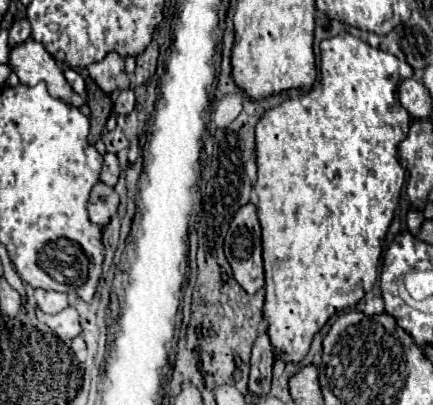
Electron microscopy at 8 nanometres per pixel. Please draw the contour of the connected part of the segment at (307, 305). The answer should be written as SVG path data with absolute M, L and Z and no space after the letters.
M341 32L335 38L323 40L320 43L320 50L321 76L319 84L313 84L313 88L309 92L301 94L299 98L287 98L281 104L277 104L275 108L267 110L257 124L257 140L255 140L259 170L257 170L257 182L255 182L253 190L259 196L257 215L261 228L263 228L263 262L265 262L263 316L269 322L267 334L271 338L275 354L279 352L283 356L283 360L287 360L287 362L299 362L309 352L313 336L325 326L325 322L331 316L335 316L337 312L341 312L343 308L355 306L363 298L363 294L373 288L373 284L377 280L377 268L379 268L383 240L385 240L387 228L393 220L393 212L399 206L401 188L405 184L405 170L401 168L401 164L397 160L397 148L409 132L409 114L397 98L397 88L399 88L399 82L414 75L413 68L406 62L395 58L393 54L365 44L363 40L351 36L349 32Z

